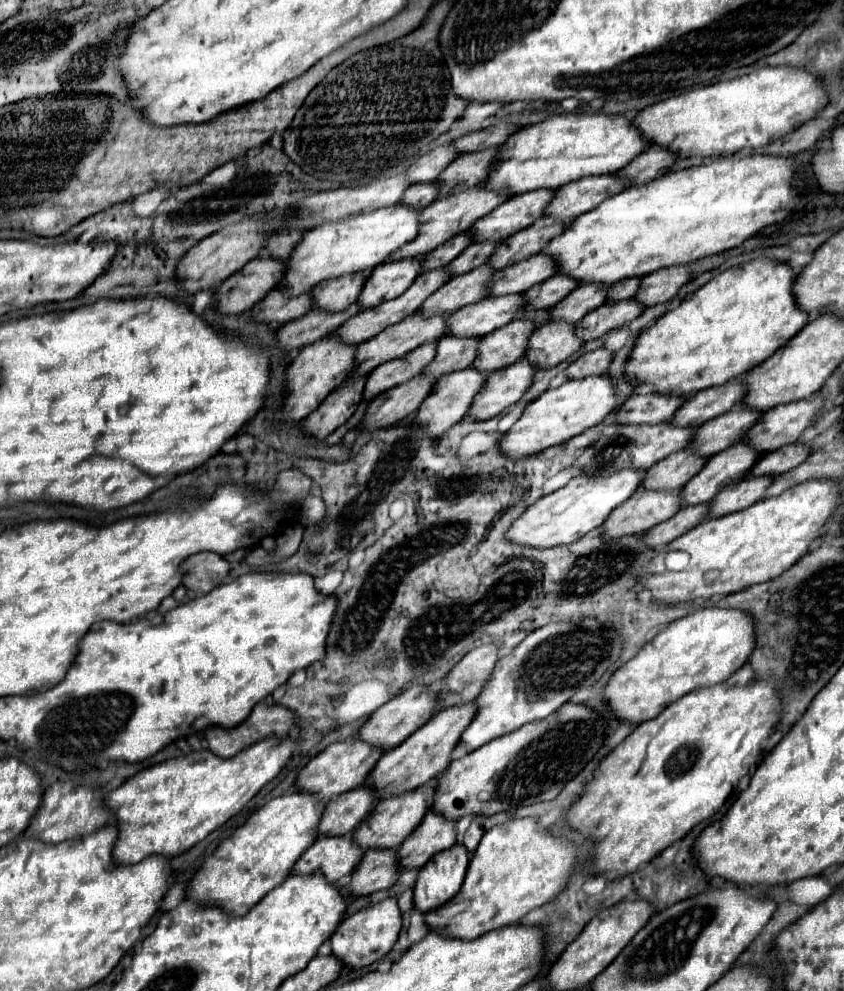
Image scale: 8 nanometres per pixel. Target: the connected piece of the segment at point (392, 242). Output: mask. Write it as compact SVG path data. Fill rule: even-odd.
M393 204L387 208L377 208L369 214L359 214L343 218L337 222L325 222L309 232L297 244L291 260L287 262L287 274L281 286L291 288L293 294L303 294L317 282L325 278L337 278L341 274L371 270L397 252L401 246L413 242L421 228L421 210L409 204Z

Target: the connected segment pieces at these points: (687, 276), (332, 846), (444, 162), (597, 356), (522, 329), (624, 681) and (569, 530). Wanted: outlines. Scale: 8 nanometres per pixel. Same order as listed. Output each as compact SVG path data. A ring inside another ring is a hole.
M687 264L661 268L661 270L651 272L643 278L641 288L635 298L639 302L643 302L645 306L669 302L681 290L681 286L685 286L691 278L693 278L693 272Z
M319 836L317 842L297 860L293 874L321 872L329 882L337 882L359 866L361 846L351 836Z
M445 144L445 146L437 146L433 148L429 154L423 154L415 164L411 164L411 168L407 170L407 176L411 180L411 184L417 182L431 182L435 180L455 158L459 156L459 150L455 148L455 144Z
M601 346L593 352L587 352L587 354L579 356L569 366L569 374L571 374L571 378L585 378L585 376L593 376L593 374L605 374L609 370L611 360L613 360L613 350Z
M513 320L481 338L479 356L473 366L483 372L505 368L527 354L527 344L537 324L533 320Z
M715 606L695 610L671 622L635 658L623 664L609 680L605 700L617 718L641 724L691 690L725 682L747 662L755 642L755 624L749 612Z
M619 470L609 478L597 476L577 476L567 486L559 488L553 494L543 496L533 506L529 506L509 528L507 538L517 544L527 544L533 548L551 548L557 544L571 544L591 532L593 528L601 526L609 514L621 506L631 494L637 492L645 478L645 470Z

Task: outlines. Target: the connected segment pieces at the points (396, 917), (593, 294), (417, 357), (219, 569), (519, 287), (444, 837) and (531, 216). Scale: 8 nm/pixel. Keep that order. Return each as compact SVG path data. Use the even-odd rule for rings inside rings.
M391 896L391 898L385 898L385 900L377 902L377 904L369 904L367 908L361 908L359 912L355 912L353 916L345 918L339 924L339 928L331 936L333 954L337 958L341 958L351 968L369 966L369 964L381 960L393 948L393 944L397 942L401 924L403 924L403 918L401 918L397 898Z
M579 284L577 290L573 290L567 298L563 298L557 306L553 306L551 314L555 320L577 322L585 314L605 304L609 288L611 288L609 284Z
M429 342L429 344L423 344L415 350L411 350L403 358L389 360L383 366L377 366L367 378L365 400L371 400L377 394L421 374L425 370L425 366L429 366L429 362L435 358L435 354L437 354L437 344Z
M201 552L191 556L189 560L183 562L181 570L185 572L183 578L183 586L193 590L193 592L211 592L221 578L225 578L229 574L229 564L225 558L221 558L219 554L213 552Z
M533 254L523 262L517 262L513 266L507 266L499 270L493 278L493 288L491 294L515 294L515 292L525 292L535 284L541 284L555 276L559 272L557 260L549 254Z
M429 810L421 826L399 846L399 860L403 868L421 868L435 854L457 844L457 820L449 820L439 812Z
M541 188L541 190L531 190L531 192L511 196L507 202L497 206L497 210L489 212L485 218L477 220L471 226L473 240L499 242L519 230L525 230L535 220L545 216L545 208L553 200L553 194L555 190Z

